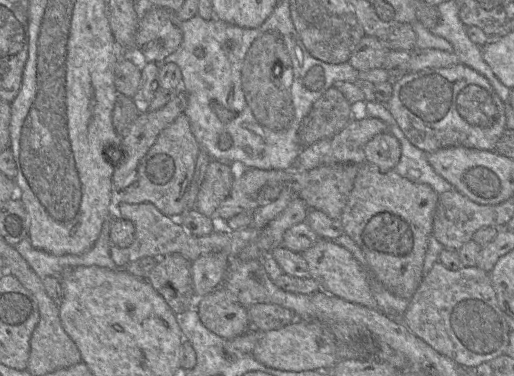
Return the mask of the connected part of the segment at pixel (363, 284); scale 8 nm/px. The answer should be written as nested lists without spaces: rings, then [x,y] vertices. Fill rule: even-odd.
[[[320,237],[311,247],[301,253],[310,277],[320,286],[320,291],[371,309],[378,309],[370,287],[370,275],[353,257],[351,252],[333,240]]]

